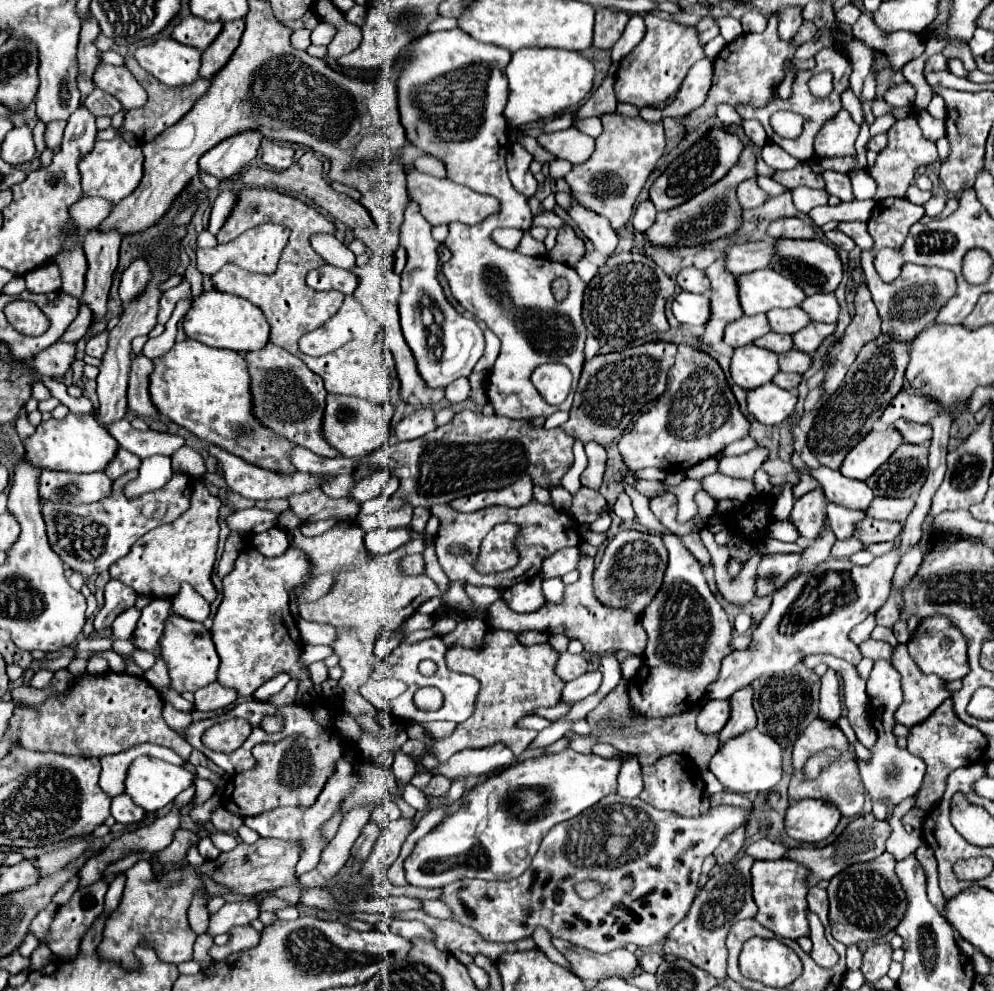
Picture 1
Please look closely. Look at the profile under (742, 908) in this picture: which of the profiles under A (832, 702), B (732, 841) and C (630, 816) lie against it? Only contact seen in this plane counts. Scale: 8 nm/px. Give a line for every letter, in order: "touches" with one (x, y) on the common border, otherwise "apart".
A: apart
B: touches (730, 862)
C: touches (684, 916)

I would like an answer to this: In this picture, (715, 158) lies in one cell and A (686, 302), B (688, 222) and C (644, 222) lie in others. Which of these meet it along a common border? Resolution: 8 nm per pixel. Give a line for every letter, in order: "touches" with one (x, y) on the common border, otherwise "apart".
A: apart
B: touches (705, 187)
C: touches (653, 204)

